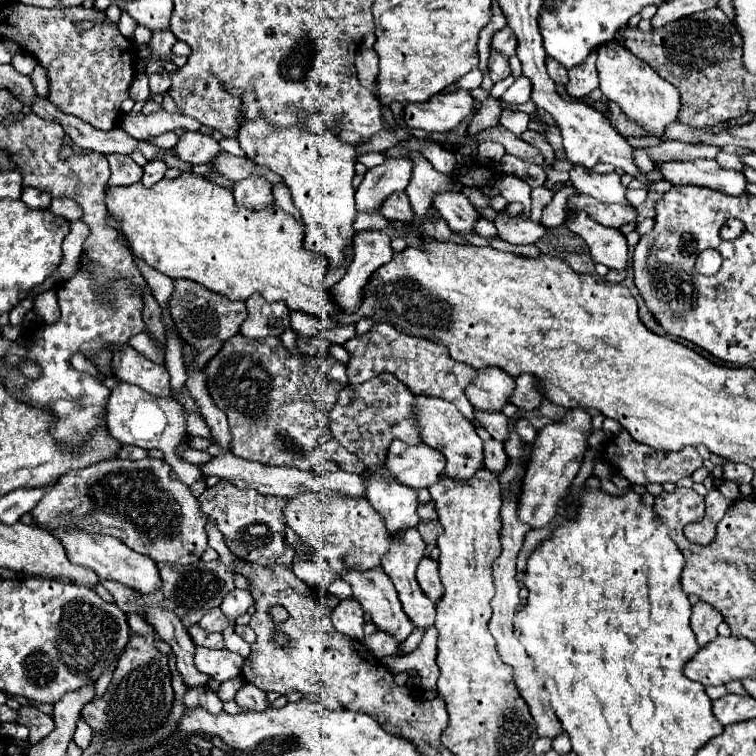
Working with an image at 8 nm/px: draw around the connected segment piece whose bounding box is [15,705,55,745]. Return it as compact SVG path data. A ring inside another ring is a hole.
M21 705L17 711L17 719L15 723L25 725L29 729L29 743L35 745L37 741L41 741L45 735L49 735L53 731L53 719L45 713L41 713L39 709L31 707L31 705Z

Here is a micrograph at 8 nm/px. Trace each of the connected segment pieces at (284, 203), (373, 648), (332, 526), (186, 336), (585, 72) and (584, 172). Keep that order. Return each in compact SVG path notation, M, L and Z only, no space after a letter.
M273 185L273 197L275 197L275 203L277 203L279 207L283 207L289 215L293 213L293 217L295 217L297 221L301 221L301 219L299 219L299 211L297 211L295 205L291 203L291 193L289 193L289 189L287 189L285 185Z
M373 633L373 635L369 635L369 637L363 637L363 641L361 641L367 649L369 649L369 653L373 653L377 659L383 659L383 657L387 657L387 655L395 655L397 653L397 641L393 639L393 637L389 637L389 635L385 635L385 633Z
M305 491L289 499L283 513L287 525L307 541L337 575L345 569L365 571L377 567L383 553L391 547L385 521L381 521L381 515L365 497L327 497L317 491Z
M177 279L175 291L171 297L171 317L173 323L181 335L181 339L193 347L195 355L187 367L201 369L209 363L209 359L223 347L223 343L239 333L241 323L247 317L247 307L243 301L229 301L223 295L217 295L203 285L189 281L189 279Z
M597 51L593 53L577 67L569 69L569 81L565 85L565 91L571 99L583 99L587 97L593 89L599 87L599 77L595 71L595 61L597 61Z
M573 165L573 169L569 171L569 181L579 193L589 195L597 201L629 205L625 197L625 187L621 185L617 173L599 175L591 169L585 169L583 165Z

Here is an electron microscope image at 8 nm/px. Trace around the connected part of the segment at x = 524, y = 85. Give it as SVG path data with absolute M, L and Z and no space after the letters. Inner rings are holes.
M519 77L501 97L501 107L509 109L509 107L517 107L529 101L531 95L531 81L527 77Z

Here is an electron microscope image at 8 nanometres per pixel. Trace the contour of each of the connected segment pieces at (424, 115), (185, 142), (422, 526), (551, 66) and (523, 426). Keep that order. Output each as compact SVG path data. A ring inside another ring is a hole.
M453 91L433 95L421 105L407 103L403 107L403 121L411 129L423 129L427 133L445 133L459 127L465 117L473 117L473 97L469 91Z
M185 131L179 137L173 151L177 153L179 159L191 165L199 165L199 163L207 163L213 157L217 157L221 153L221 147L211 135L203 135L199 131Z
M421 521L417 525L417 531L421 533L421 537L423 537L425 545L427 545L425 547L425 555L429 557L431 551L433 551L433 547L437 545L437 537L443 533L443 527L441 527L439 521Z
M547 57L547 61L545 61L545 67L547 67L547 73L549 73L549 77L555 81L555 83L559 83L559 85L565 85L565 81L567 81L567 69L559 63L559 61L553 61L551 57Z
M519 419L515 429L517 429L517 433L521 435L521 439L523 439L525 443L531 443L531 441L535 439L535 435L537 435L537 429L535 429L527 419Z

